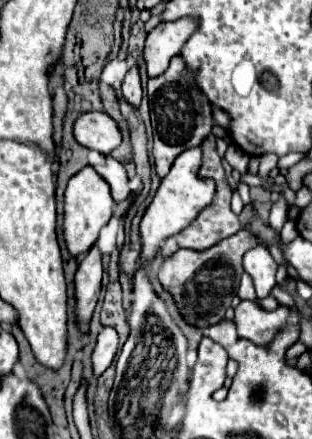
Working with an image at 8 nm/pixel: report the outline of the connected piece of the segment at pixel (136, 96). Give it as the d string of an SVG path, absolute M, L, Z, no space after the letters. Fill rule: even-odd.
M139 66L129 68L129 72L127 72L125 80L123 80L121 90L123 90L123 96L125 96L125 100L127 100L129 104L139 106L139 102L141 102L141 80L139 80Z

